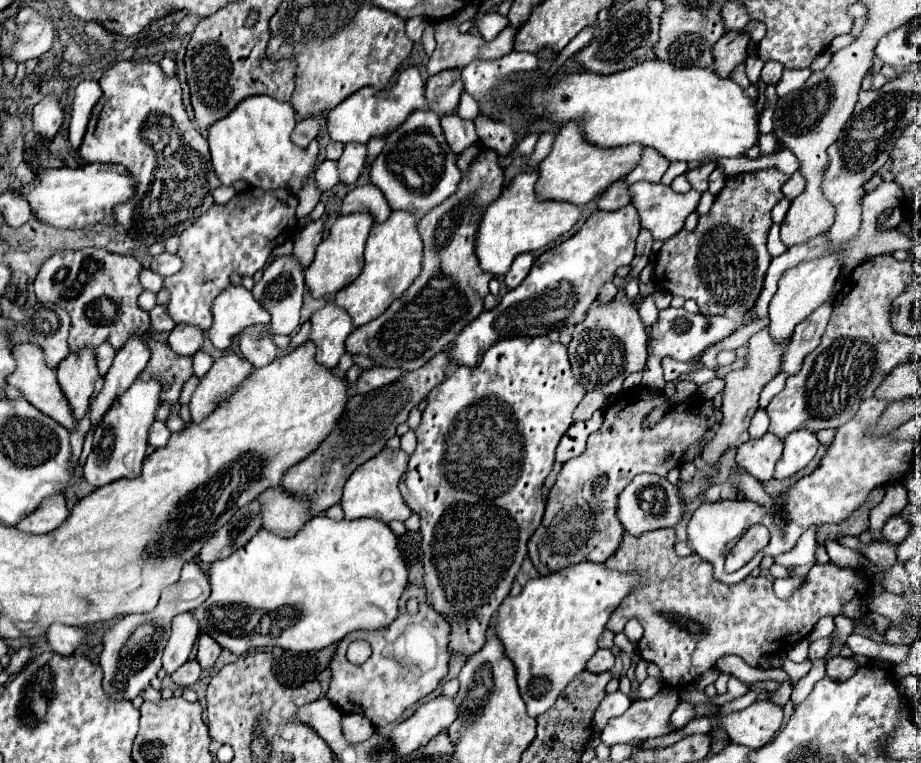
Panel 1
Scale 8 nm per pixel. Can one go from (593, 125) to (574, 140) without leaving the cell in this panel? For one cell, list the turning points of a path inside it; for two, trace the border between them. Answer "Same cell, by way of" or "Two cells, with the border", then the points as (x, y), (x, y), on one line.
Two cells, with the border (563, 125), (570, 121), (577, 122), (586, 139), (590, 143), (602, 146), (603, 148), (631, 144), (641, 144), (644, 147)

